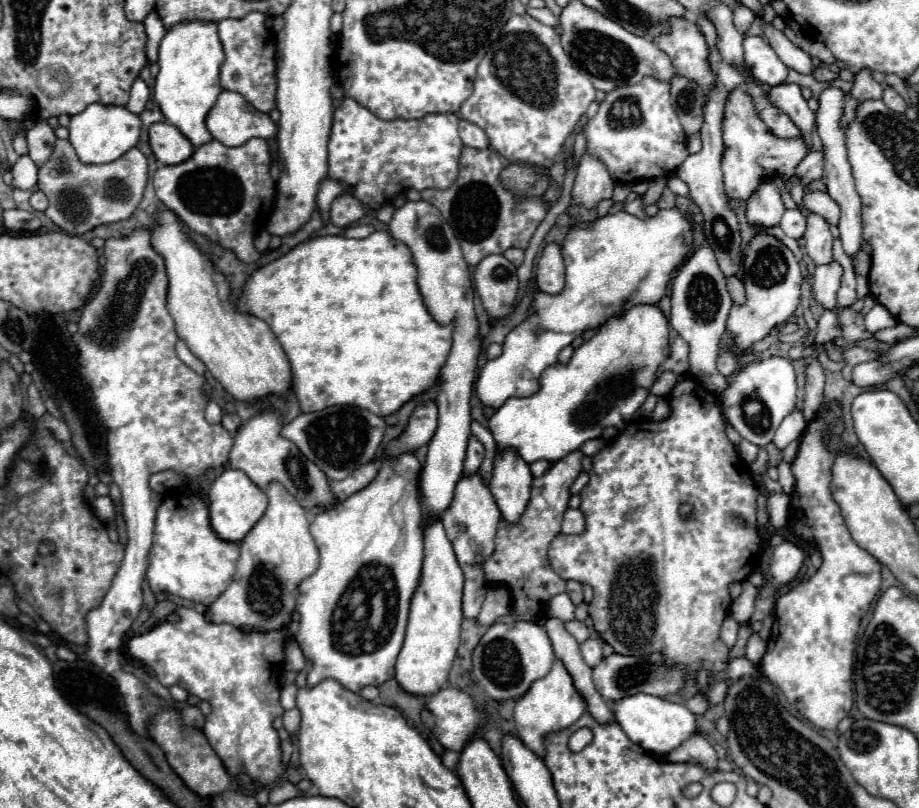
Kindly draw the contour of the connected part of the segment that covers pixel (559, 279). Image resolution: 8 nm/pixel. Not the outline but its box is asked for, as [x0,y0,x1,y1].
[536,243,564,293]

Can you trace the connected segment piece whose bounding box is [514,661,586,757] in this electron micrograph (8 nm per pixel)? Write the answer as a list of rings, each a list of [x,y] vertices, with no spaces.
[[[554,661],[550,673],[542,679],[534,681],[530,691],[516,701],[516,707],[514,707],[516,735],[530,751],[534,751],[538,757],[544,757],[544,753],[546,753],[546,735],[574,725],[584,711],[586,711],[586,703],[584,703],[582,695],[574,689],[572,677],[564,669],[562,661]]]

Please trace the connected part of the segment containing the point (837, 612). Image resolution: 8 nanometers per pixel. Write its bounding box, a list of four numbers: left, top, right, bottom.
[758,405,882,729]

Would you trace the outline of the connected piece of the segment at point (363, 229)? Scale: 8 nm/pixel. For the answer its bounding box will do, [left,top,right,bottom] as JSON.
[344,225,374,239]

